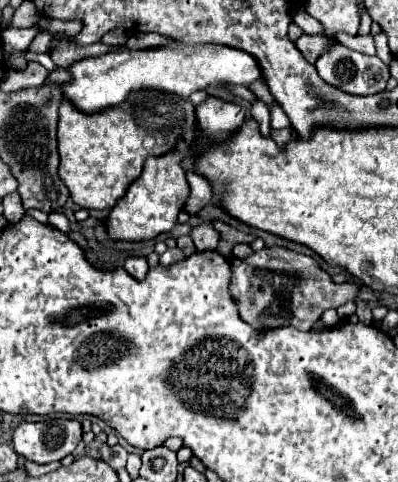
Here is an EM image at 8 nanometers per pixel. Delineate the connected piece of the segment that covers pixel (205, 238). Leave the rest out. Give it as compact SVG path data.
M201 223L201 225L193 227L193 229L191 229L191 237L193 237L193 241L195 241L197 251L215 249L215 241L217 241L215 233L217 233L217 231L213 229L211 223Z

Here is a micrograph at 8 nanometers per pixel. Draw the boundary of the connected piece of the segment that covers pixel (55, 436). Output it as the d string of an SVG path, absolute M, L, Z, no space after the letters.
M47 419L39 423L21 423L13 433L13 447L27 461L51 463L51 461L61 461L65 455L69 455L77 447L81 437L83 429L77 419Z

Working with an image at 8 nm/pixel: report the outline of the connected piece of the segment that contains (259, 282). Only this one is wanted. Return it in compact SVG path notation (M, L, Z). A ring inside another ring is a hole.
M269 247L253 253L251 257L235 259L231 261L231 265L233 297L237 299L241 317L255 327L291 325L301 331L309 331L325 309L337 309L347 301L355 301L359 293L359 285L335 283L313 257L295 253L285 247Z

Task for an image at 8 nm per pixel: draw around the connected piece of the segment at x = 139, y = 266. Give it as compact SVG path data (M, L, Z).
M127 257L123 267L125 267L125 271L129 271L135 279L145 279L147 269L149 269L145 257Z

